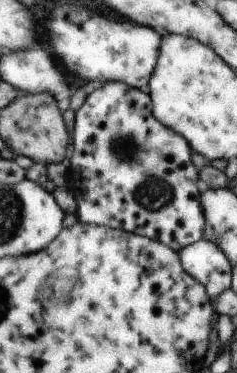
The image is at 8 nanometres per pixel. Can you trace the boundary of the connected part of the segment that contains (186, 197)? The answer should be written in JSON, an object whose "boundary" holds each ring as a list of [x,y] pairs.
{"boundary":[[[118,81],[108,82],[87,95],[83,105],[75,112],[74,155],[70,159],[71,180],[69,187],[77,203],[78,221],[114,229],[124,229],[124,231],[134,231],[138,235],[161,240],[163,244],[169,245],[175,252],[180,253],[181,249],[191,243],[196,243],[200,237],[203,237],[204,227],[208,222],[201,204],[200,191],[198,191],[198,169],[192,163],[192,149],[190,149],[191,145],[188,145],[189,140],[185,136],[178,135],[172,128],[166,127],[153,115],[152,111],[153,101],[149,94],[142,92],[139,88],[129,87],[128,84]]]}

